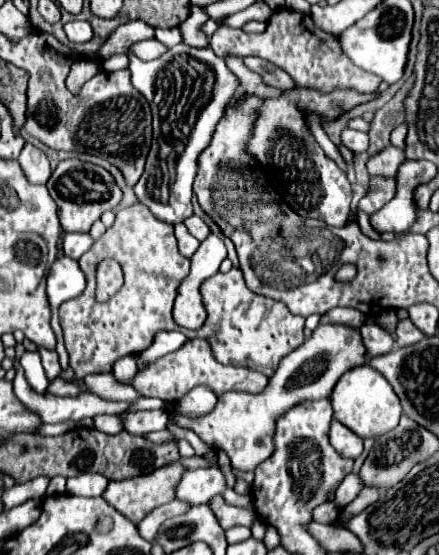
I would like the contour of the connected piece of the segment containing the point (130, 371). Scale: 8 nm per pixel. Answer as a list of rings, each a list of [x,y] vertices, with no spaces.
[[[126,356],[114,364],[114,378],[122,386],[130,386],[136,374],[136,356]]]

